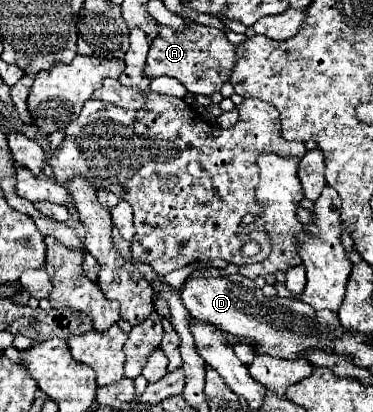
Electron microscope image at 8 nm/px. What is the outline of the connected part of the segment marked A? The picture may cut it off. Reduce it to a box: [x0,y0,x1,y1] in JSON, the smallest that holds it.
[145,19,237,95]

